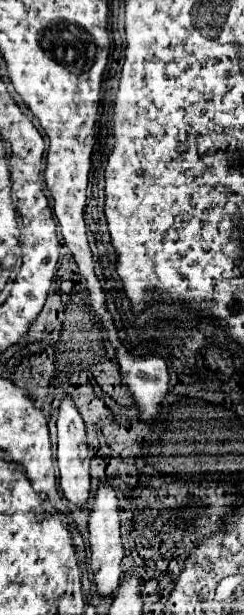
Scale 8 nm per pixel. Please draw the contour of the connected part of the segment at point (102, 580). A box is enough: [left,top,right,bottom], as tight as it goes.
[89,482,123,596]

